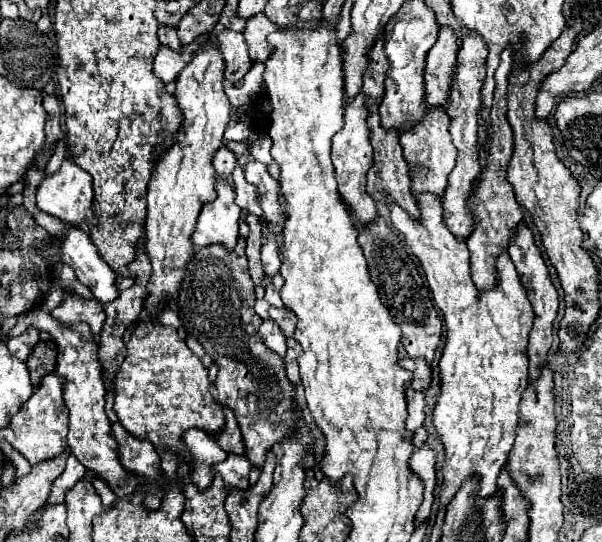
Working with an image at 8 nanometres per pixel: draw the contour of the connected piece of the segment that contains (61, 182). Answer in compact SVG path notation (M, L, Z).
M65 160L61 170L53 176L47 176L39 188L37 188L37 206L39 210L43 210L45 214L59 218L61 222L69 224L69 226L79 226L83 228L85 224L93 224L95 214L93 214L93 184L91 184L91 176L81 170L73 160Z

